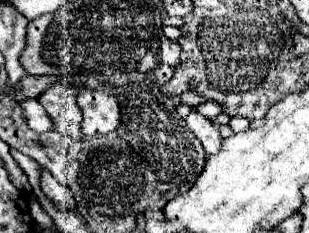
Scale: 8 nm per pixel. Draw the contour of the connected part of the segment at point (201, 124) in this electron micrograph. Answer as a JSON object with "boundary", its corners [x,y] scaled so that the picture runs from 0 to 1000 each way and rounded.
{"boundary":[[[618,476],[599,511],[612,562],[650,605],[657,639],[670,648],[670,665],[696,665],[715,639],[715,588],[709,588],[709,554],[663,511],[657,494],[644,494],[638,476]]]}

